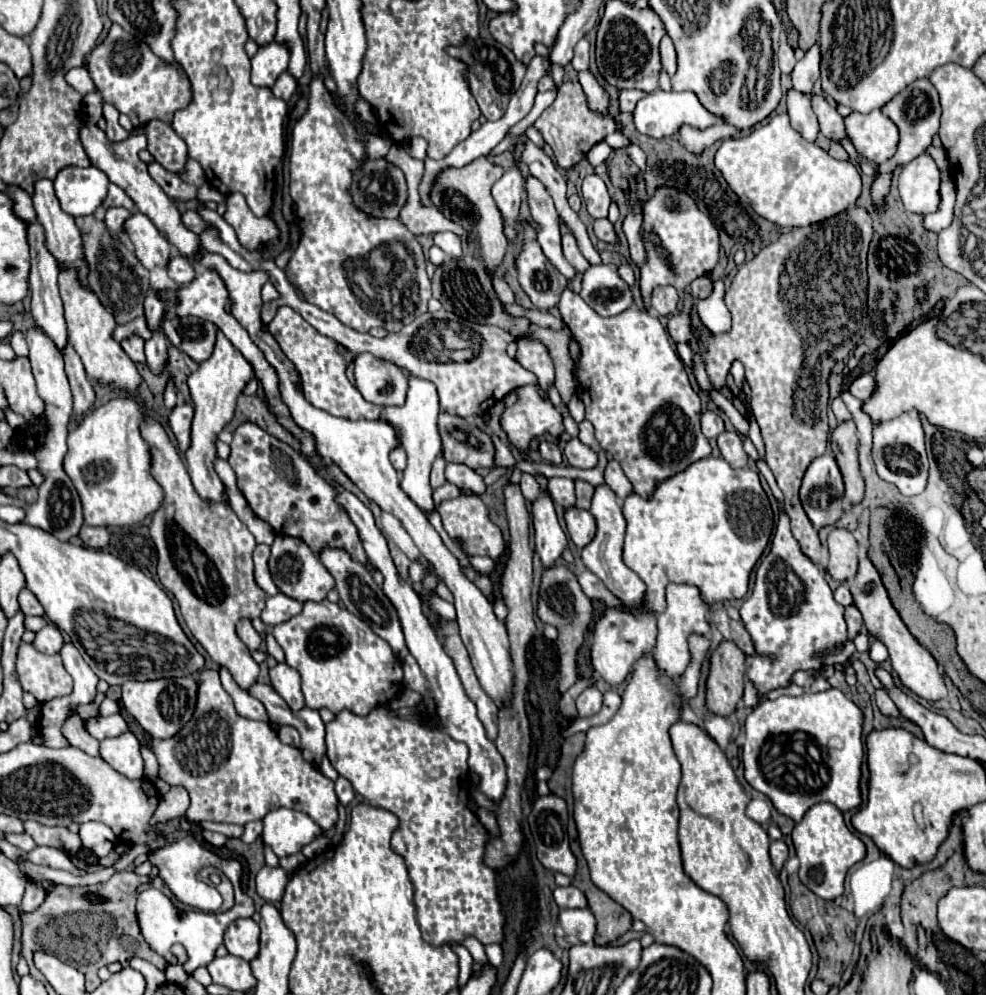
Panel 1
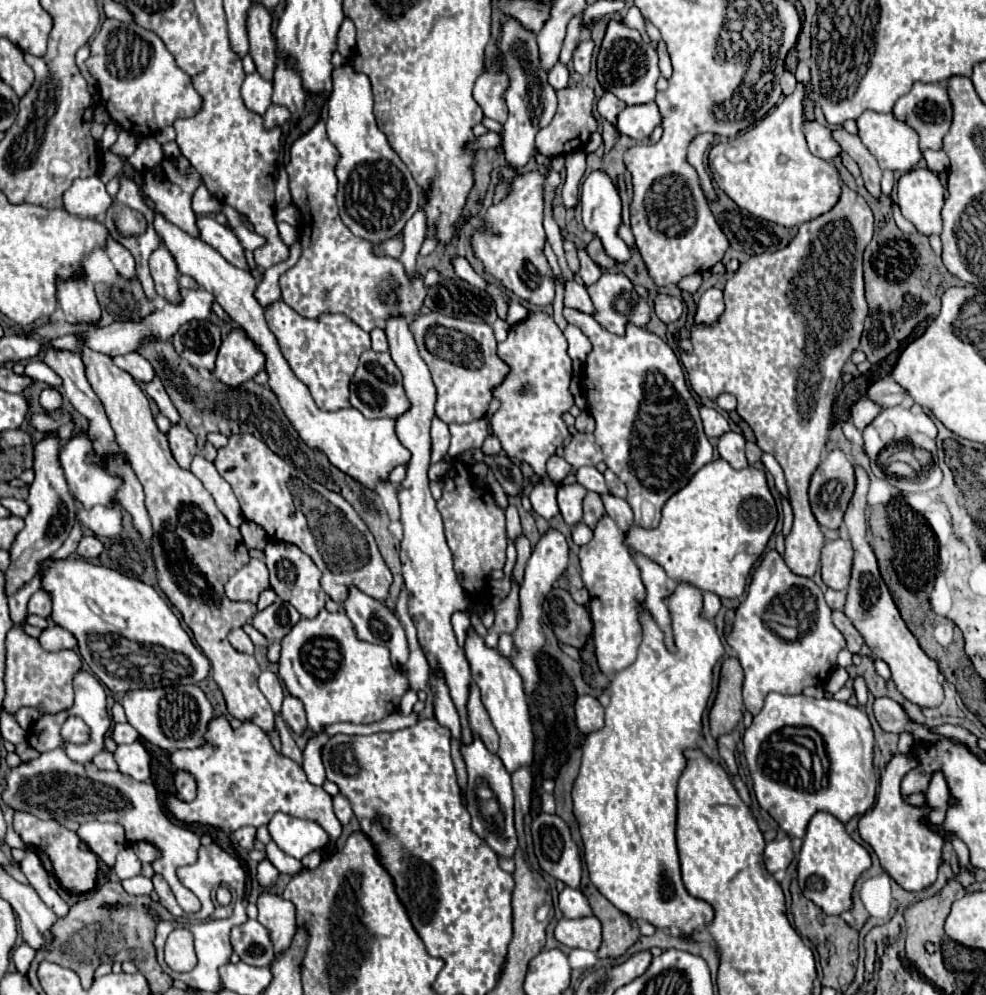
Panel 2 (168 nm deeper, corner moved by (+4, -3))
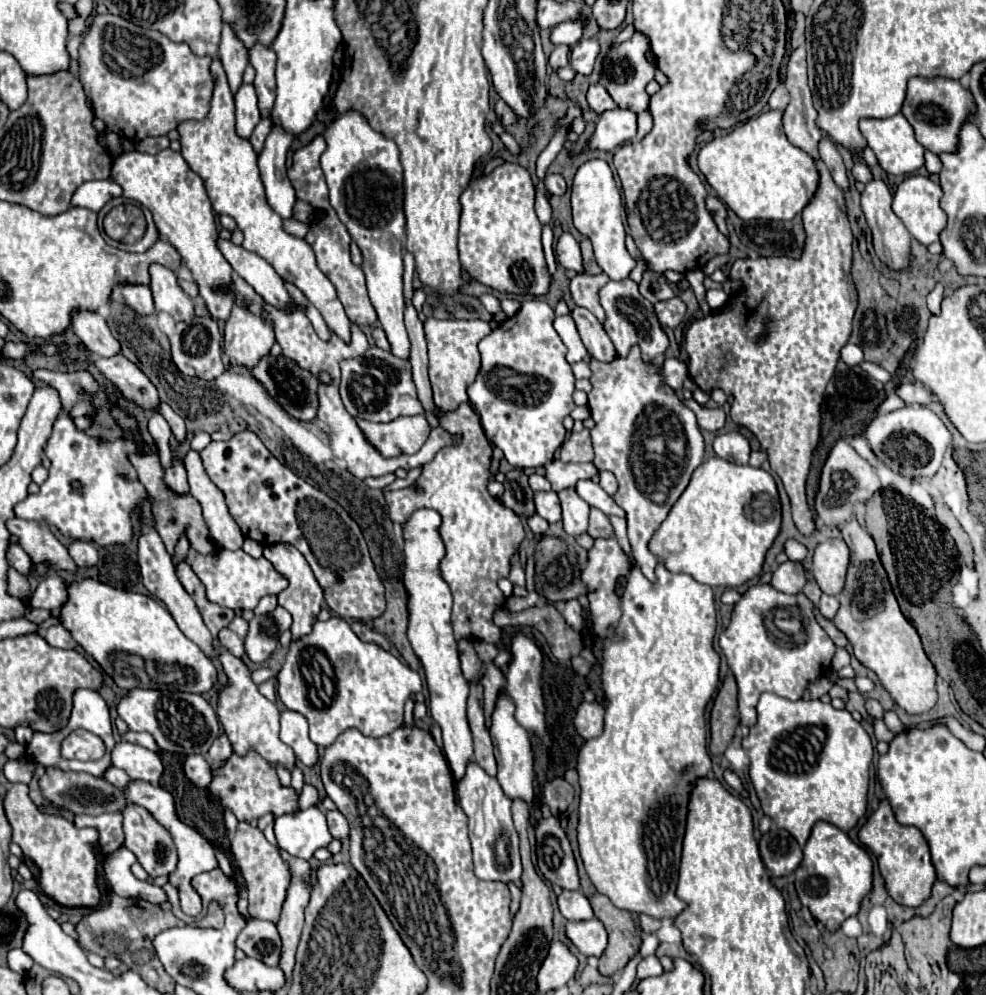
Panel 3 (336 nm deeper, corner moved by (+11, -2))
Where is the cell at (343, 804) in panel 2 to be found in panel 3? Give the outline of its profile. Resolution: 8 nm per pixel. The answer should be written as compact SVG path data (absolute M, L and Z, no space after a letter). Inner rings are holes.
M334 810L334 812L326 812L326 818L328 818L328 828L330 828L330 834L332 834L334 838L338 838L338 840L348 838L348 834L350 834L348 822L346 822L346 818L344 818L338 810Z

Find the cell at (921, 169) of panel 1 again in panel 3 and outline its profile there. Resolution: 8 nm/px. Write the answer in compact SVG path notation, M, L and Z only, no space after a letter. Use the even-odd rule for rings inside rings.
M912 174L908 176L896 190L894 194L894 204L892 210L896 212L896 216L906 224L908 232L924 246L930 246L932 242L940 240L940 232L946 226L946 212L940 208L940 198L942 198L942 190L938 184L934 184L930 178L920 176L920 174Z

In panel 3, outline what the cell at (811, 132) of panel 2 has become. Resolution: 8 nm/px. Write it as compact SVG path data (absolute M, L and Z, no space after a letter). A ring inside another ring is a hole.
M822 140L822 142L820 142L820 156L822 156L824 164L828 166L834 182L836 182L844 192L848 192L850 182L848 182L846 166L844 166L844 162L842 162L842 156L840 156L838 148L836 148L830 140Z

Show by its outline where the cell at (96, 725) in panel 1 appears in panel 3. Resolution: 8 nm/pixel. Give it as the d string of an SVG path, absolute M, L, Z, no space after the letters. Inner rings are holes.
M128 732L128 734L124 734L124 740L132 742L132 744L138 744L138 746L144 746L144 748L148 748L154 754L162 752L160 746L154 742L154 738L150 734L146 734L146 732Z

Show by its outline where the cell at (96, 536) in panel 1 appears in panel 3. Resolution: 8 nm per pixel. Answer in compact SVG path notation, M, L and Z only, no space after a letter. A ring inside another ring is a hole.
M72 542L70 548L68 548L72 560L80 566L80 568L86 568L86 566L96 566L98 562L98 550L92 542Z

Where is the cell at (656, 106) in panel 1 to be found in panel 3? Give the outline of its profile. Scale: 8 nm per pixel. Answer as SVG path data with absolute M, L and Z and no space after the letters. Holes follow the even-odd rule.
M606 110L598 116L596 128L588 138L588 150L614 150L616 146L632 140L636 136L636 114L632 110Z

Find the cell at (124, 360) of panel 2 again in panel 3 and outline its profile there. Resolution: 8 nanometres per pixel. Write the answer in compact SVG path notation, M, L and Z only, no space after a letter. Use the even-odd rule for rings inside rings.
M118 354L112 358L96 358L94 364L126 400L134 402L136 406L140 406L144 410L158 408L160 398L158 398L154 384L126 356Z

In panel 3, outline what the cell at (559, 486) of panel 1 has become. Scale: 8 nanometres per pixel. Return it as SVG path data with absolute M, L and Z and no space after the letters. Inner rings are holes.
M562 490L558 492L560 504L562 504L562 520L564 520L564 530L570 536L580 536L588 528L588 514L590 506L576 494L576 490Z

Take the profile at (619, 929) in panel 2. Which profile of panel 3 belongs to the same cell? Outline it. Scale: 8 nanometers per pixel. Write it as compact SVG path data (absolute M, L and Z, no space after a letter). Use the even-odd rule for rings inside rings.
M580 872L580 884L586 898L592 904L596 918L608 930L608 948L600 956L600 974L612 978L618 970L622 970L630 958L638 954L640 948L640 932L636 942L636 920L634 914L628 910L616 908L604 894L600 894L586 872Z

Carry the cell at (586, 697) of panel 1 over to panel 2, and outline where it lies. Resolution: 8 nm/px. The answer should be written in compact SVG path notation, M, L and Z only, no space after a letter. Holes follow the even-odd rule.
M579 695L575 707L575 717L577 717L577 727L581 733L591 733L603 727L603 707L593 695Z

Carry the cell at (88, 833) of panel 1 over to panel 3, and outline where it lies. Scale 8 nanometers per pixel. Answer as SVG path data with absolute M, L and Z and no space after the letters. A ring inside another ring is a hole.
M110 812L110 814L100 814L100 816L76 814L74 824L78 828L88 828L88 826L98 828L100 830L100 848L104 854L110 854L124 844L122 812Z

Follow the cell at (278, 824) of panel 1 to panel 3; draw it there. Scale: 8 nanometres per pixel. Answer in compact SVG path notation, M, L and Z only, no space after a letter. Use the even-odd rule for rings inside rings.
M310 806L304 812L278 816L274 832L282 850L306 860L310 860L318 848L326 848L332 840L326 826L326 816L318 806Z

